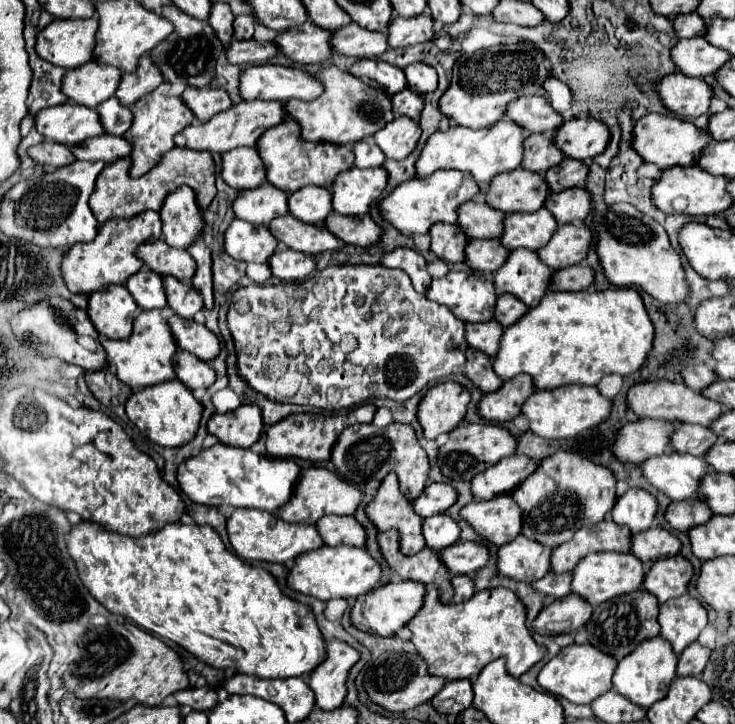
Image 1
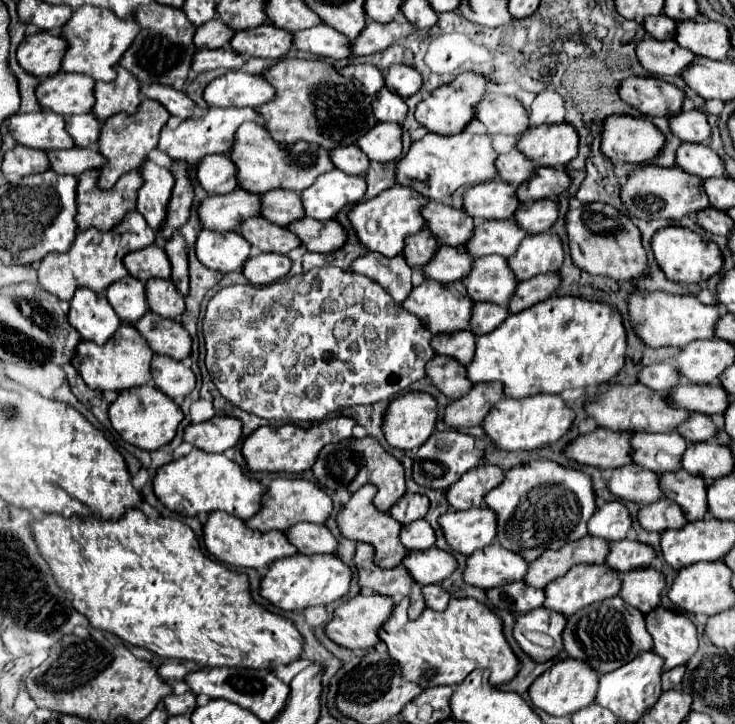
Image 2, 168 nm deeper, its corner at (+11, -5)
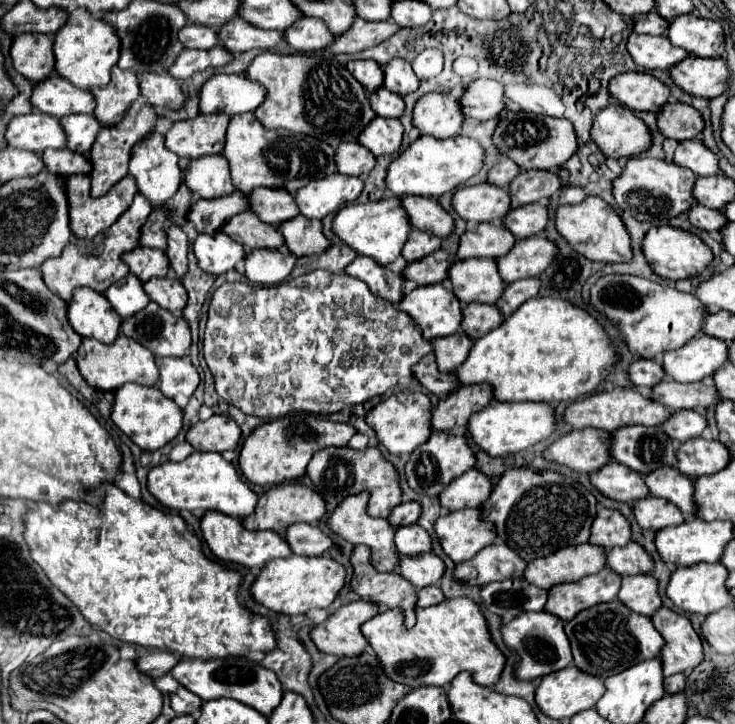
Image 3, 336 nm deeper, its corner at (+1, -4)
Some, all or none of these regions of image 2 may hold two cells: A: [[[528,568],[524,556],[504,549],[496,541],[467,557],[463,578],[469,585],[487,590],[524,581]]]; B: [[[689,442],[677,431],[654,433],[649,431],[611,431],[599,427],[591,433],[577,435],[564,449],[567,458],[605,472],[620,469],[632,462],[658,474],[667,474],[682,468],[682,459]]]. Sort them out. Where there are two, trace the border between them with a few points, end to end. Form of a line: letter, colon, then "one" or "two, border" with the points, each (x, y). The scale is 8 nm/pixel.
A: one
B: two, border (634, 432), (630, 442), (631, 459), (633, 461)

